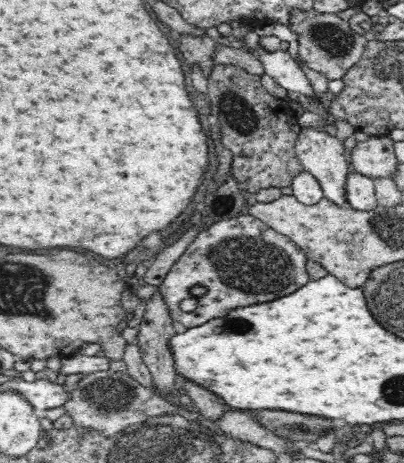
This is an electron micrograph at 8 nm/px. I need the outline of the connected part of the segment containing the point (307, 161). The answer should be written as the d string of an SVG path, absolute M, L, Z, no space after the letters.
M302 126L297 131L294 148L305 171L313 175L320 183L325 198L342 207L348 207L345 198L348 162L346 162L346 152L344 152L342 141L322 129Z

